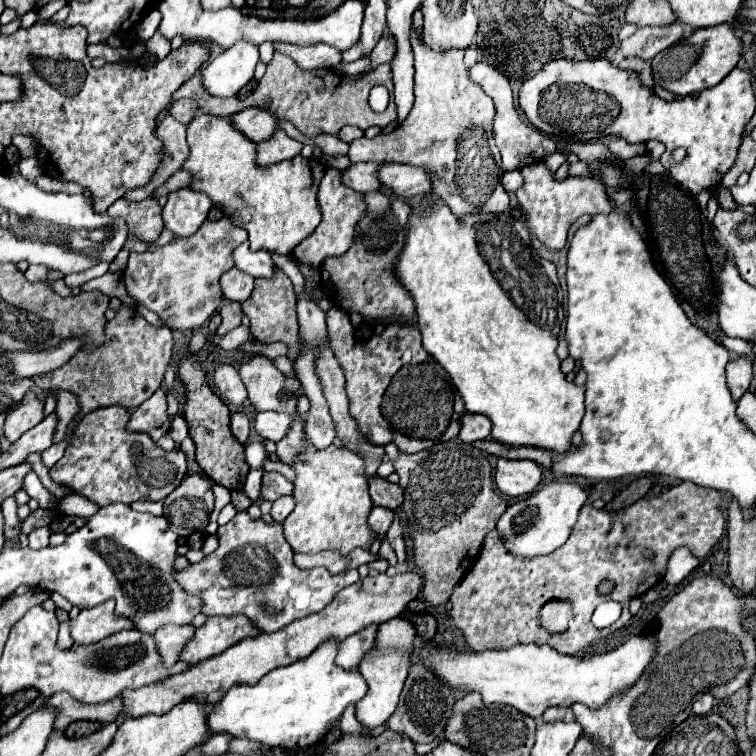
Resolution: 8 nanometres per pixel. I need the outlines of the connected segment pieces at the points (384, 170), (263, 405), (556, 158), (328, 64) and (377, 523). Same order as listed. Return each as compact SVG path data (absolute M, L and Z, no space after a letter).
M381 164L379 180L383 186L391 188L401 198L411 198L417 194L429 194L433 190L433 182L429 180L429 172L409 164Z
M251 356L241 364L239 374L247 386L249 400L257 410L297 412L297 396L301 394L299 382L283 376L269 358Z
M553 152L549 158L543 160L543 166L545 166L551 174L555 174L557 168L565 162L565 158L567 158L567 152L561 152L561 154L559 154L559 152Z
M275 42L275 48L291 56L299 68L303 70L317 70L317 68L335 68L341 62L341 52L333 46L327 44L309 44L309 46L299 46L299 44L285 44L285 42Z
M373 506L369 512L369 526L373 532L377 532L379 536L385 536L385 532L389 530L391 522L393 522L393 512L381 506Z

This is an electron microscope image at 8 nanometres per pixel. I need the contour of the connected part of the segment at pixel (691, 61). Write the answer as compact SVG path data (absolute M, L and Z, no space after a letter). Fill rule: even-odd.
M731 24L699 28L689 38L673 44L653 58L653 78L659 86L673 92L675 96L687 96L691 92L701 92L705 88L717 86L739 62L743 50L743 40L735 34Z

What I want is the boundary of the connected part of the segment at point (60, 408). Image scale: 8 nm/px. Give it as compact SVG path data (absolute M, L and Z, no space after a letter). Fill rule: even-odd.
M49 388L49 392L55 394L57 398L57 418L59 418L59 424L57 424L57 432L55 432L55 442L59 442L61 438L65 438L65 428L67 424L73 420L73 416L79 412L79 404L77 404L77 398L75 394L67 392L67 390L59 390L59 388Z

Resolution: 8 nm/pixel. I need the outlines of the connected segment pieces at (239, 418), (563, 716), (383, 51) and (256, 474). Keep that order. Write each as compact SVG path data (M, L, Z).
M233 412L231 414L231 432L241 444L247 440L247 436L249 436L249 418L243 412Z
M555 706L555 708L547 708L543 712L543 722L549 722L551 724L551 722L557 722L557 720L565 720L565 722L575 720L571 708L559 708L559 706Z
M387 38L387 40L379 40L379 42L377 42L377 46L373 48L373 52L369 54L369 56L371 56L371 62L373 62L369 70L377 68L377 66L379 66L379 64L383 64L383 62L389 62L389 60L391 60L391 56L393 56L391 52L395 50L393 46L395 46L395 44L393 44L393 42L389 42L389 38Z
M251 468L245 481L245 486L243 490L247 496L255 502L257 498L260 496L260 489L261 489L261 480L264 473L264 469L253 469Z

